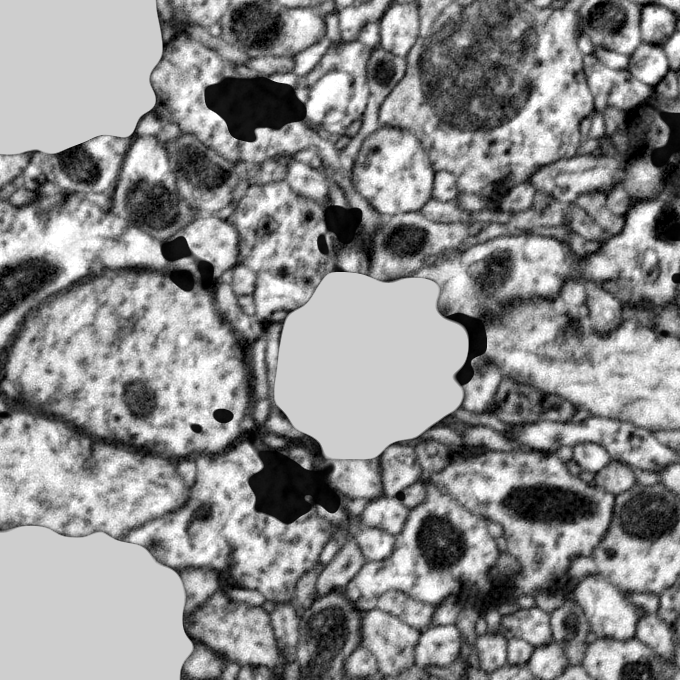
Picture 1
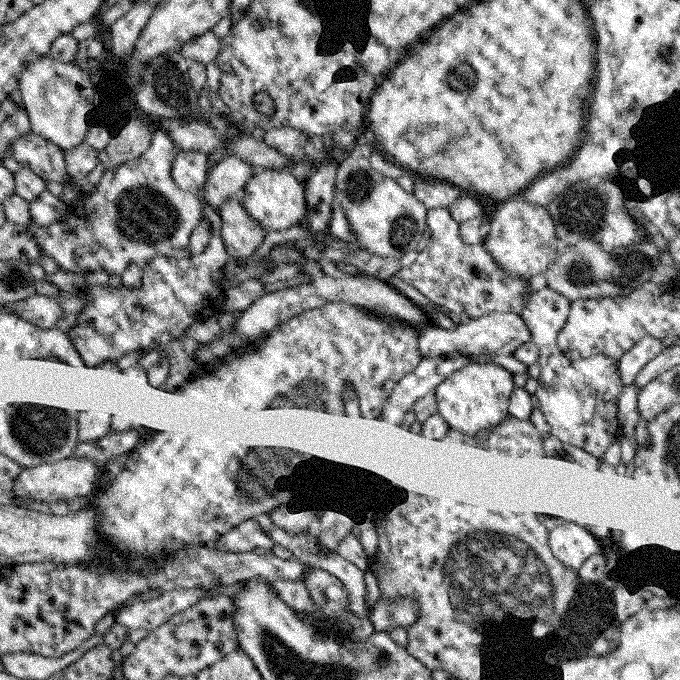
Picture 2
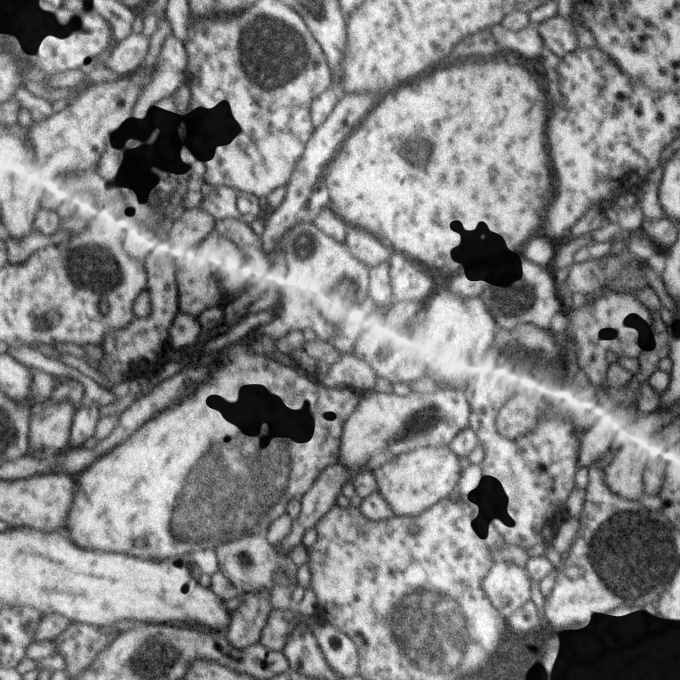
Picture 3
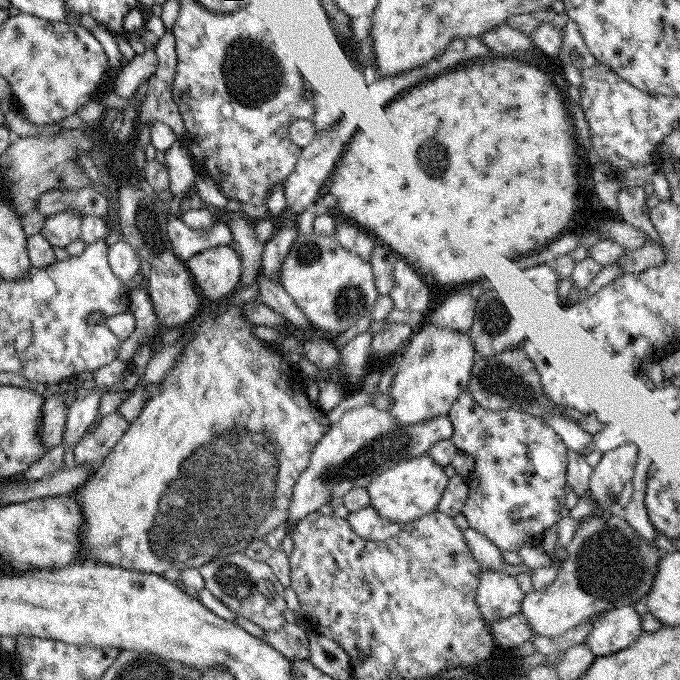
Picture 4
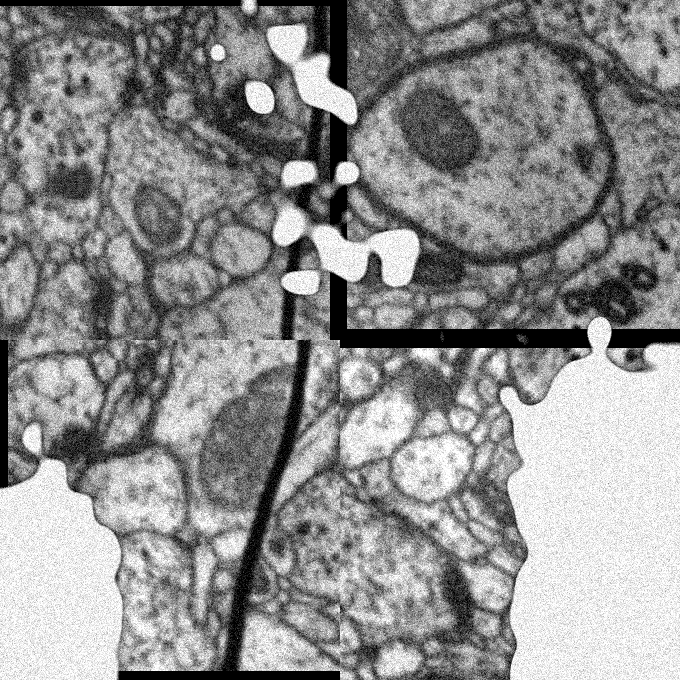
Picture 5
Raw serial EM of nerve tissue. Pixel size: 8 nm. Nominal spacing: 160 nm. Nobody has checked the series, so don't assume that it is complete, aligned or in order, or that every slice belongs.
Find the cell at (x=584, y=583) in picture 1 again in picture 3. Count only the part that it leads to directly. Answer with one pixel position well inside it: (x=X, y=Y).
(x=14, y=379)

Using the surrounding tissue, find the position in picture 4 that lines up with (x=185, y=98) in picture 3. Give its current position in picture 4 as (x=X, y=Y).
(x=182, y=121)

